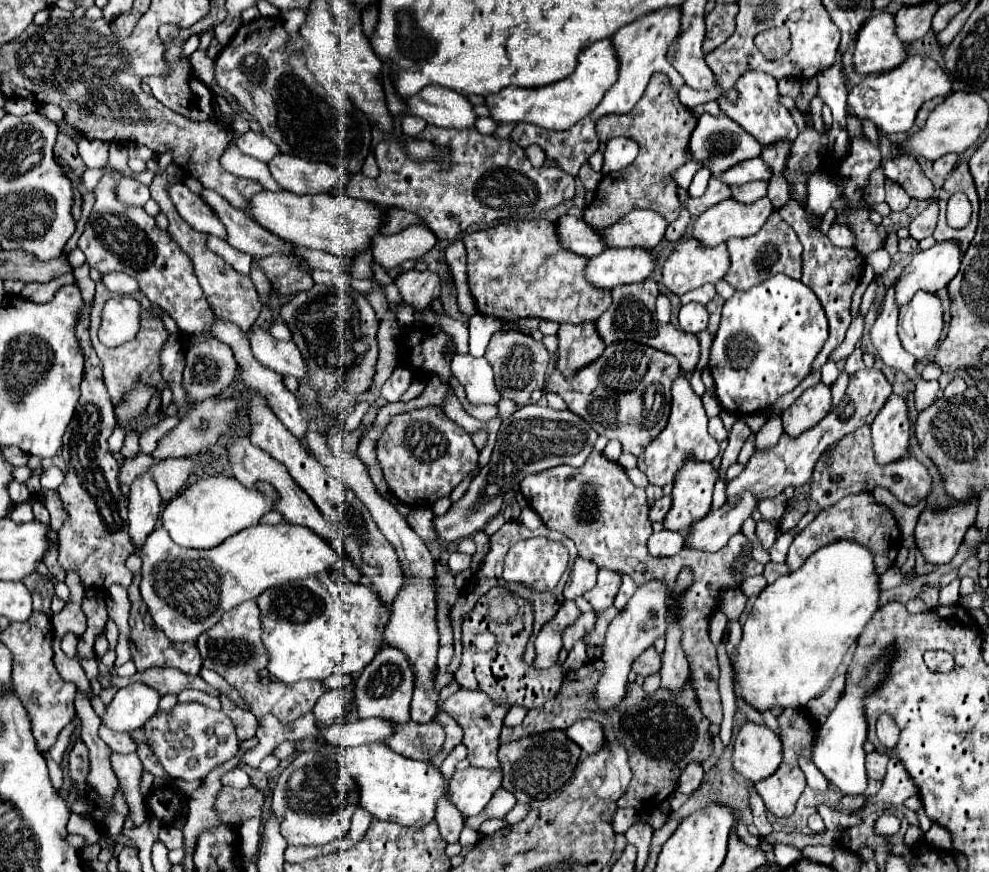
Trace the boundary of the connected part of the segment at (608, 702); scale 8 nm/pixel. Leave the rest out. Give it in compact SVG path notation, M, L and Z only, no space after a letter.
M651 579L649 583L643 583L629 599L625 609L611 621L607 629L607 639L603 645L605 673L601 675L595 691L597 705L601 709L617 707L619 699L625 695L625 683L627 683L627 675L631 671L633 659L637 659L661 635L665 635L665 613L667 613L667 595L669 595L667 591L669 591L669 585L661 579Z

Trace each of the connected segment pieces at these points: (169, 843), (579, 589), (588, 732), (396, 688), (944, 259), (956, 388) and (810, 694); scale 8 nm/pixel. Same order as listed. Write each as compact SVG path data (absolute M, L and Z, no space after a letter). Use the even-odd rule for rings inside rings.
M163 827L159 832L158 839L164 843L168 850L183 848L183 833L174 827Z
M577 557L571 567L569 579L565 583L565 591L563 591L565 599L575 599L577 595L583 595L591 587L595 587L597 571L599 571L599 567L595 563L591 563L589 559Z
M583 719L583 721L575 721L569 729L567 735L571 735L571 739L589 755L595 755L601 751L603 743L605 743L605 729L601 723L593 721L593 719Z
M383 647L379 655L363 669L355 683L355 707L359 719L367 717L383 717L391 719L393 723L407 723L409 721L409 705L413 697L413 671L403 651L395 647Z
M947 239L935 243L933 247L913 255L911 263L899 277L897 303L909 303L917 289L939 291L943 289L959 271L961 265L961 243L957 239Z
M955 377L955 379L945 387L943 395L945 395L945 397L951 397L951 395L957 395L957 393L963 393L965 389L967 389L965 379L963 379L963 377Z
M837 539L827 547L817 549L803 567L777 577L775 583L761 591L745 621L743 639L733 665L735 695L743 697L759 711L769 709L771 705L805 707L833 679L843 655L877 613L879 593L879 575L871 549L851 539Z

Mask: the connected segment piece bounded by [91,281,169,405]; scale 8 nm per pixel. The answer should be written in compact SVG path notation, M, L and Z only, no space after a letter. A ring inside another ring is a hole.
M97 281L95 301L93 301L93 307L91 307L91 341L93 341L93 349L95 349L97 357L99 357L101 363L103 363L103 379L105 379L107 391L109 391L109 395L111 395L111 401L113 401L113 405L115 405L115 403L119 403L123 391L127 391L127 387L129 387L135 379L143 379L143 381L147 381L147 383L153 383L153 387L161 385L161 381L163 381L163 375L161 375L161 349L163 349L163 345L167 343L167 339L169 339L169 331L165 329L163 319L151 313L151 301L149 301L141 291L137 291L137 293L133 293L133 297L141 303L141 313L143 313L143 323L141 323L141 329L139 329L137 337L135 337L133 341L127 341L127 343L123 343L123 345L119 345L119 347L113 347L113 349L101 345L101 341L97 339L97 329L99 329L101 313L105 301L107 301L111 295L113 295L113 293L111 293L101 281Z

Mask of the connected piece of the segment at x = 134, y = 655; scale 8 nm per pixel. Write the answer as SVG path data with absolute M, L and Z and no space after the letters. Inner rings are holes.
M135 574L128 588L128 597L131 601L131 617L129 617L129 627L131 627L131 659L137 667L137 671L145 671L151 669L151 665L169 665L175 667L179 671L185 671L189 675L197 675L199 667L201 667L201 655L195 643L173 643L167 639L167 635L153 623L151 615L147 613L147 607L143 603L140 594L141 574ZM185 665L197 665L197 667L185 667Z

